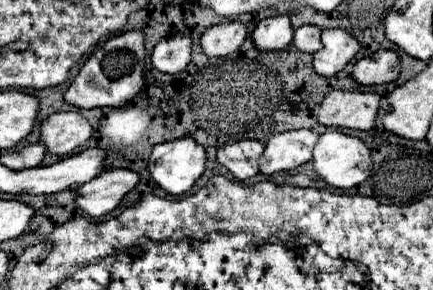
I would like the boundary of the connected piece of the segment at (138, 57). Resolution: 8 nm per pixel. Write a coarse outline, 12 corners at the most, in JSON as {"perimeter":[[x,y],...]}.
{"perimeter":[[144,32],[108,38],[66,102],[124,106],[144,86]]}

